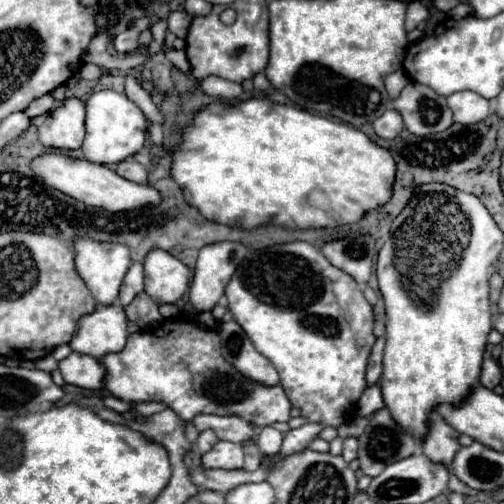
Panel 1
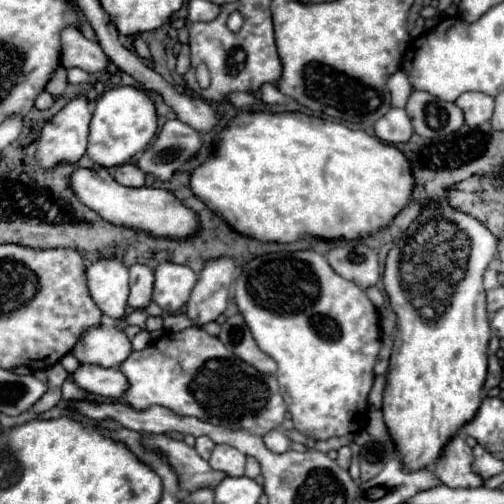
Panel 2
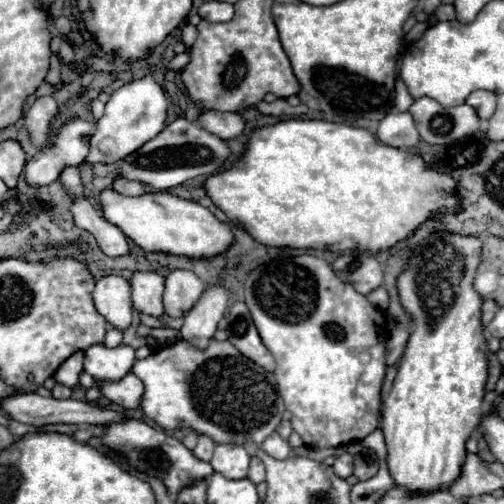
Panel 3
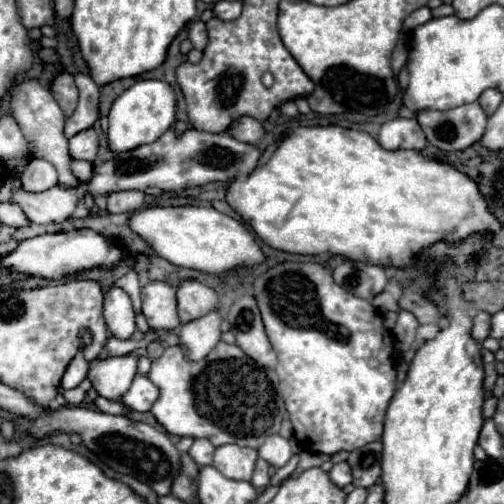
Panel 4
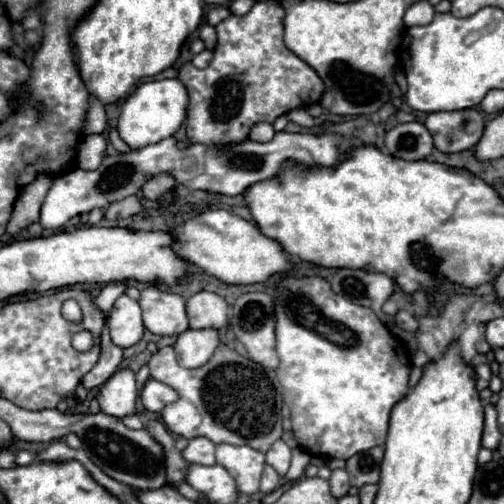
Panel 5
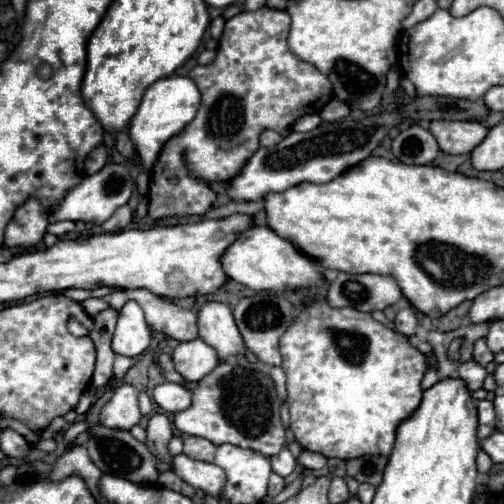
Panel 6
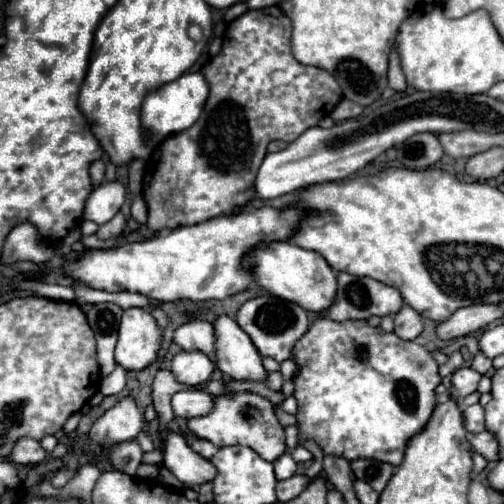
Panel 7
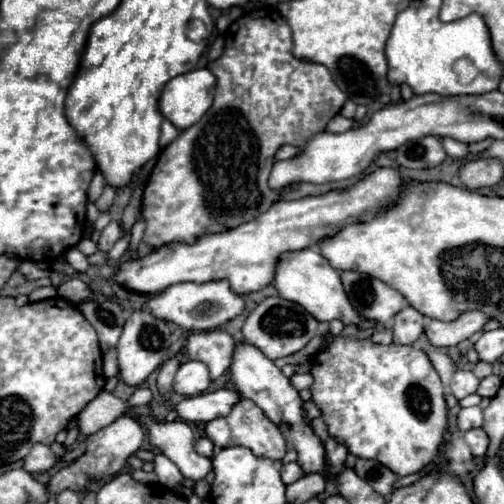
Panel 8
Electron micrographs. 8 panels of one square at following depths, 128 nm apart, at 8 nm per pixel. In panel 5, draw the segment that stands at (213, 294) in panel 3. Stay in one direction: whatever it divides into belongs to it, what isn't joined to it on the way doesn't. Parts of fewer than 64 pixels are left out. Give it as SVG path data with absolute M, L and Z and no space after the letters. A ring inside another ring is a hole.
M188 330L178 336L174 350L178 354L180 366L196 370L208 364L218 346L220 346L220 334L216 330Z

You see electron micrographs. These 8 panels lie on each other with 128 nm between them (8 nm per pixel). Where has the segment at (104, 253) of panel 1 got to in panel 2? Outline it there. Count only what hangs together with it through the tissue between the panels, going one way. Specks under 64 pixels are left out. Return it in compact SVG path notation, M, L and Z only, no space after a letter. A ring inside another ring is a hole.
M98 260L86 268L90 296L96 306L110 318L120 320L128 306L128 268L116 260Z

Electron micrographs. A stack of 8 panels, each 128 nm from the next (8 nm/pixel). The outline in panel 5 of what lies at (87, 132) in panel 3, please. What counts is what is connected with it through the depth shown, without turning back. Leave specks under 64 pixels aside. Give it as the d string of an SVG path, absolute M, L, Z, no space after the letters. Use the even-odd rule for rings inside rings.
M88 134L80 142L78 167L83 170L96 170L106 154L106 140L100 134ZM38 176L32 184L28 184L28 188L24 188L24 192L20 192L20 198L16 200L12 218L6 228L8 234L16 236L18 232L26 230L30 224L40 220L40 208L48 188L52 186L52 180L54 176Z

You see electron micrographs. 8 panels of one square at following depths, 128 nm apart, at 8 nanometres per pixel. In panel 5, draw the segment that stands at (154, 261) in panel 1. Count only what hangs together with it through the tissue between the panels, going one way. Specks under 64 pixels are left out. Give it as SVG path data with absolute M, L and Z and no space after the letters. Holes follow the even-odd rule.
M198 292L186 302L186 312L190 318L192 330L222 330L230 326L228 304L222 296L212 292Z

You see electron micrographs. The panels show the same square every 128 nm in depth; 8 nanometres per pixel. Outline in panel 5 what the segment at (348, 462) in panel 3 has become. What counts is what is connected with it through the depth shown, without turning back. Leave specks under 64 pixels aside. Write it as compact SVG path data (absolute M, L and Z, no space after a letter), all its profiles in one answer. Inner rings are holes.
M332 470L332 476L330 476L330 492L334 498L342 498L348 494L348 488L350 488L350 482L348 482L348 474L346 470Z

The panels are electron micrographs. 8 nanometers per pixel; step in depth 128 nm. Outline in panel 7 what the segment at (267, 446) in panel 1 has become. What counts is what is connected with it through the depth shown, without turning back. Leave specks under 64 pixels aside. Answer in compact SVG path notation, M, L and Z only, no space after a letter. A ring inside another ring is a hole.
M286 452L284 456L280 456L278 460L274 460L274 470L276 470L276 478L278 480L288 480L294 476L296 472L296 462L292 460L292 456Z

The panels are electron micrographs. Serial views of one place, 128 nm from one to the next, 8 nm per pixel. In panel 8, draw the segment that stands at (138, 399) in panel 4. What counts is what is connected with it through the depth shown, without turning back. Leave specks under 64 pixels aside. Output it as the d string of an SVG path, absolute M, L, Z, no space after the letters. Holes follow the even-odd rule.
M220 388L214 392L206 392L200 396L184 398L176 412L186 422L210 422L220 416L228 416L232 408L242 400L240 392L234 388Z

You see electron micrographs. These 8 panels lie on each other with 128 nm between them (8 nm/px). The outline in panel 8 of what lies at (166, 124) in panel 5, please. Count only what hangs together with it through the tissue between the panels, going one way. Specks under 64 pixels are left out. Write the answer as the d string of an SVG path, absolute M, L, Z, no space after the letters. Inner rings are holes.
M208 68L172 78L160 96L160 112L180 130L196 124L212 106L216 76Z

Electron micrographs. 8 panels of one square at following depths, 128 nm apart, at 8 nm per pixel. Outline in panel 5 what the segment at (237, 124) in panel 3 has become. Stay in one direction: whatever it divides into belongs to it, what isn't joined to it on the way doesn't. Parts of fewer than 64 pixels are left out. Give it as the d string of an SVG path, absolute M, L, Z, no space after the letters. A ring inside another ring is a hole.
M256 124L250 132L250 140L254 142L270 142L274 138L276 130L272 124Z

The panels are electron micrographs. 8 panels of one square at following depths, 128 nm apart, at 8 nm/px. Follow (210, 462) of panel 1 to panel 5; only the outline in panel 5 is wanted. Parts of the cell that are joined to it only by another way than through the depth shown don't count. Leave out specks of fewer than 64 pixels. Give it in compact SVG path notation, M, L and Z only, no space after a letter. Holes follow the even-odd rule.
M218 444L216 462L236 478L236 488L240 494L252 496L260 490L260 476L266 466L266 456L262 452L250 446Z

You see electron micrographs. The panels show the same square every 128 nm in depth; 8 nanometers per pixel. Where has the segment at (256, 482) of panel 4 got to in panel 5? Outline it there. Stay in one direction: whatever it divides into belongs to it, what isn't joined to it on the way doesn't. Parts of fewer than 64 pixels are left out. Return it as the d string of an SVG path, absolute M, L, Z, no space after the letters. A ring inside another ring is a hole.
M266 466L264 476L262 476L262 482L260 482L260 490L262 490L264 494L270 494L270 492L274 492L278 486L280 486L280 476L278 476L278 472L276 472L272 466Z

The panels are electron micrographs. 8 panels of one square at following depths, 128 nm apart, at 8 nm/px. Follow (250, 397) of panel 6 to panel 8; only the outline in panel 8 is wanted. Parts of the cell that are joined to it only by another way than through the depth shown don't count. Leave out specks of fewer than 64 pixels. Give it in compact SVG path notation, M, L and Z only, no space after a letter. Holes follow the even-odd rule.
M246 398L240 400L240 404L236 404L228 416L208 422L206 434L220 448L244 446L244 448L250 448L256 456L268 458L268 460L274 460L274 462L282 460L284 454L286 454L286 440L284 440L284 434L280 432L280 428L276 424L272 424L264 416L264 412L256 404L252 404L252 400L246 400Z

